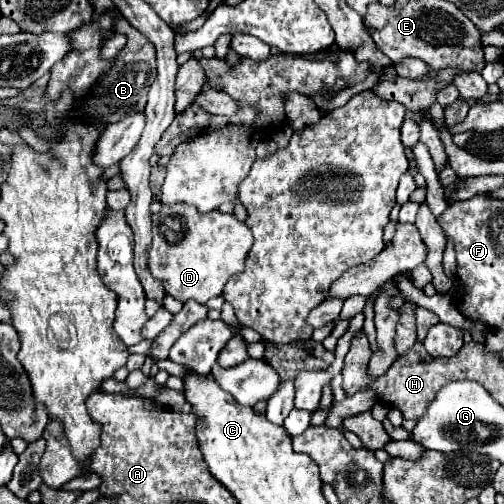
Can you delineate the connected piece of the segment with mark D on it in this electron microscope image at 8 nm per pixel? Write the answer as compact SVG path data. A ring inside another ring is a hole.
M185 203L163 205L161 211L153 215L149 269L155 279L163 281L165 291L181 303L189 299L207 303L211 297L223 293L227 279L243 271L253 241L251 229L233 213L221 213L215 209L203 215Z

